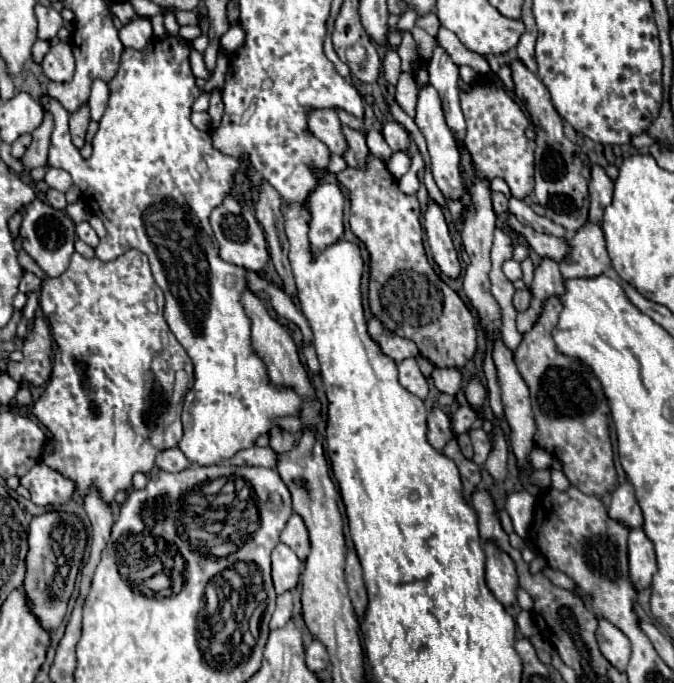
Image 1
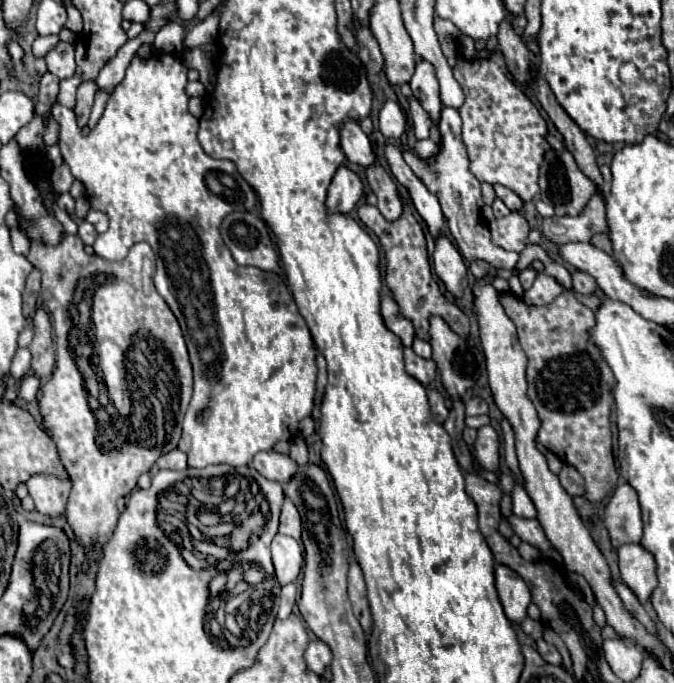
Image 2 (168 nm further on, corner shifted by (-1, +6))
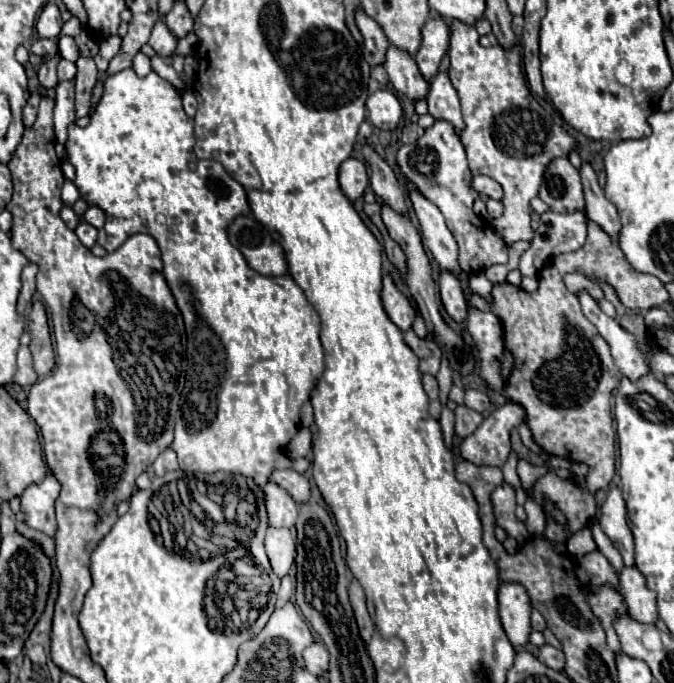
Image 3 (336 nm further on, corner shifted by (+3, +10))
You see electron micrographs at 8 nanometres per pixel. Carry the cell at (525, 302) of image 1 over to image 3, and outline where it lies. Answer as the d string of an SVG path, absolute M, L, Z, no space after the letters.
M549 210L541 214L531 248L521 256L519 262L521 276L537 276L545 258L579 250L585 242L585 236L587 216L583 210L573 214L555 214Z

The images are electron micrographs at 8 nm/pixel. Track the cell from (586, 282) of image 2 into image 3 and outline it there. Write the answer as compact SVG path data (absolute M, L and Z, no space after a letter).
M579 290L577 298L581 302L583 314L597 326L599 334L609 342L611 354L613 354L615 364L619 368L619 374L627 376L631 380L637 380L639 376L647 374L645 358L643 358L641 348L637 346L635 336L625 332L613 318L605 316L587 290Z

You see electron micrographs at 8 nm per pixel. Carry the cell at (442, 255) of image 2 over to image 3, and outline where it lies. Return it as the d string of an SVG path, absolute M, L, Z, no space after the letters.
M441 270L439 274L439 292L441 292L445 310L449 312L453 320L461 322L463 318L467 318L467 302L463 296L463 284L449 270Z

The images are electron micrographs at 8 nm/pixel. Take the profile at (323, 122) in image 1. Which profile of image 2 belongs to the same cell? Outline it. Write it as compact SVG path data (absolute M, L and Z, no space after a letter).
M347 122L341 128L341 148L347 156L349 162L359 164L363 168L369 168L375 164L375 150L373 150L373 140L361 130L357 122Z

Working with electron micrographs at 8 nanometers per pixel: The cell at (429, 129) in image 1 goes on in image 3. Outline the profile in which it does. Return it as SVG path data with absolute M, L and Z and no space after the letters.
M437 16L429 20L421 30L421 48L415 54L421 76L431 82L439 70L439 62L449 48L449 24L445 18Z

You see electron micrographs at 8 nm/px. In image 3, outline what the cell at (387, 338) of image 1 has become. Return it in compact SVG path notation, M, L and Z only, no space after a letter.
M391 276L383 278L383 292L381 292L381 300L383 300L383 308L387 312L387 316L391 318L391 322L401 330L409 330L413 320L415 320L415 310L409 302L409 298L405 294L401 294L397 290L397 286L393 284Z

